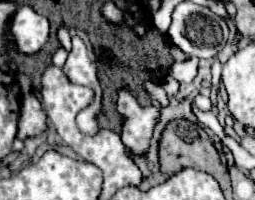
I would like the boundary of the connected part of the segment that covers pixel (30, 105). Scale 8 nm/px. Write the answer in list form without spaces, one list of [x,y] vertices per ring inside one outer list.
[[[32,90],[22,100],[22,110],[20,110],[20,118],[18,118],[18,134],[16,134],[16,138],[20,138],[20,140],[34,138],[34,136],[40,136],[46,130],[48,130],[48,116],[46,116],[46,112],[42,108],[40,98],[36,96],[36,90]]]

